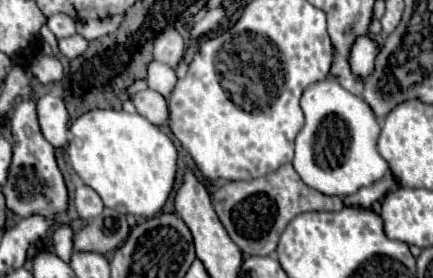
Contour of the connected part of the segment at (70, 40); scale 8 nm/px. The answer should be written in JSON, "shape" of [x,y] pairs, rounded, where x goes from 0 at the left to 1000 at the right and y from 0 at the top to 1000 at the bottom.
{"shape":[[[169,126],[169,133],[155,133],[155,140],[136,147],[136,176],[155,212],[182,205],[201,176],[201,162],[206,162],[206,147],[192,126]]]}

